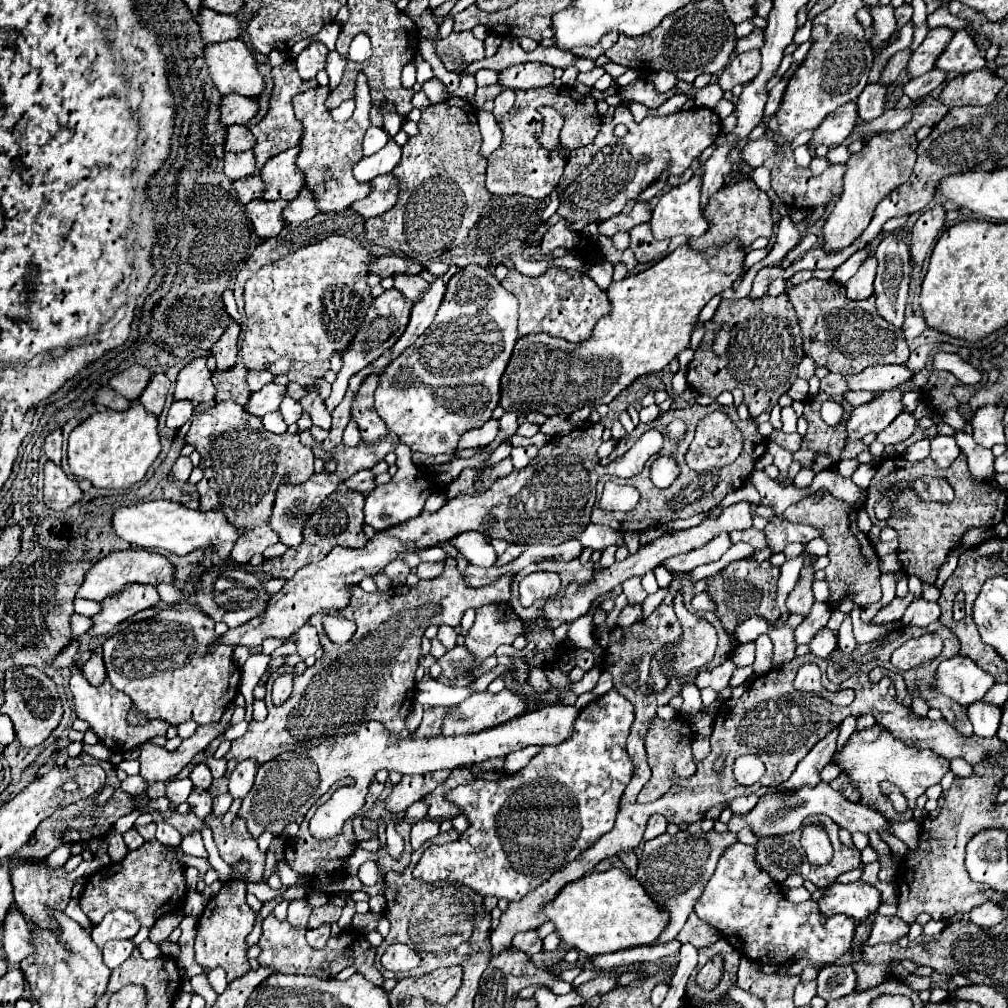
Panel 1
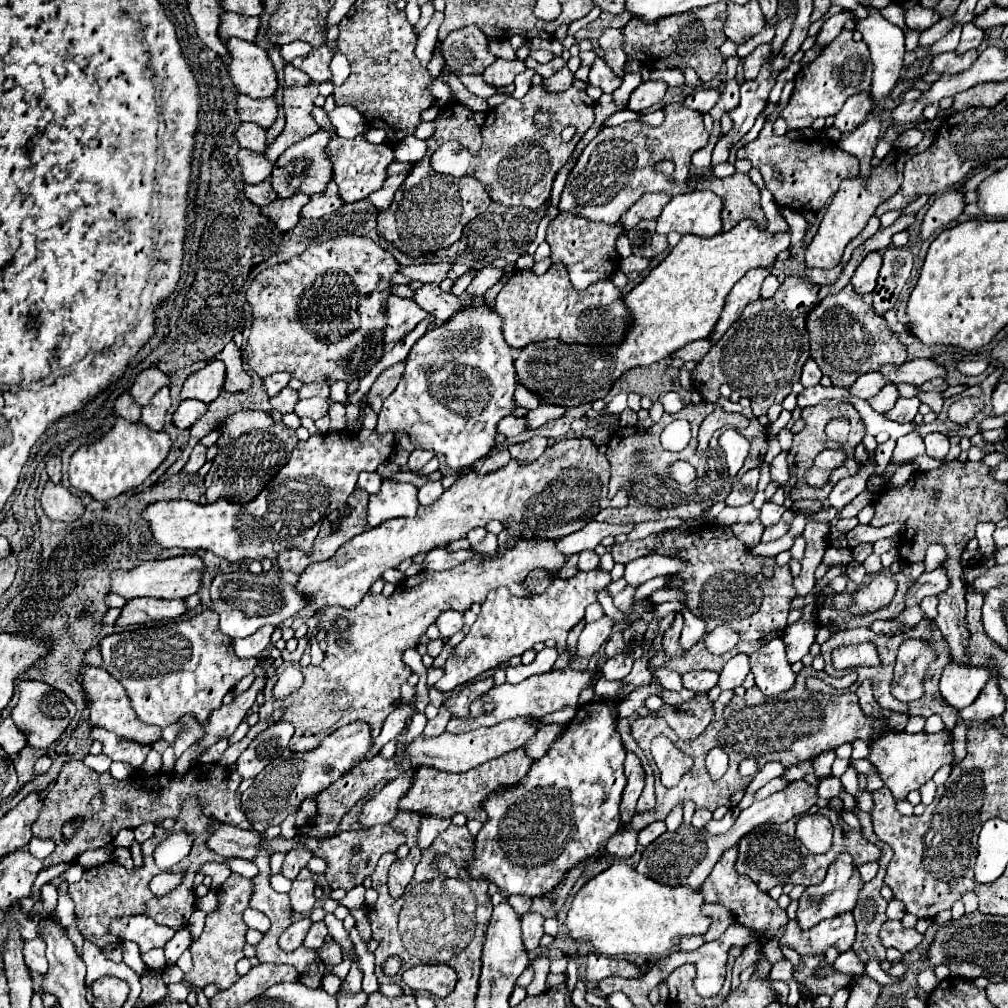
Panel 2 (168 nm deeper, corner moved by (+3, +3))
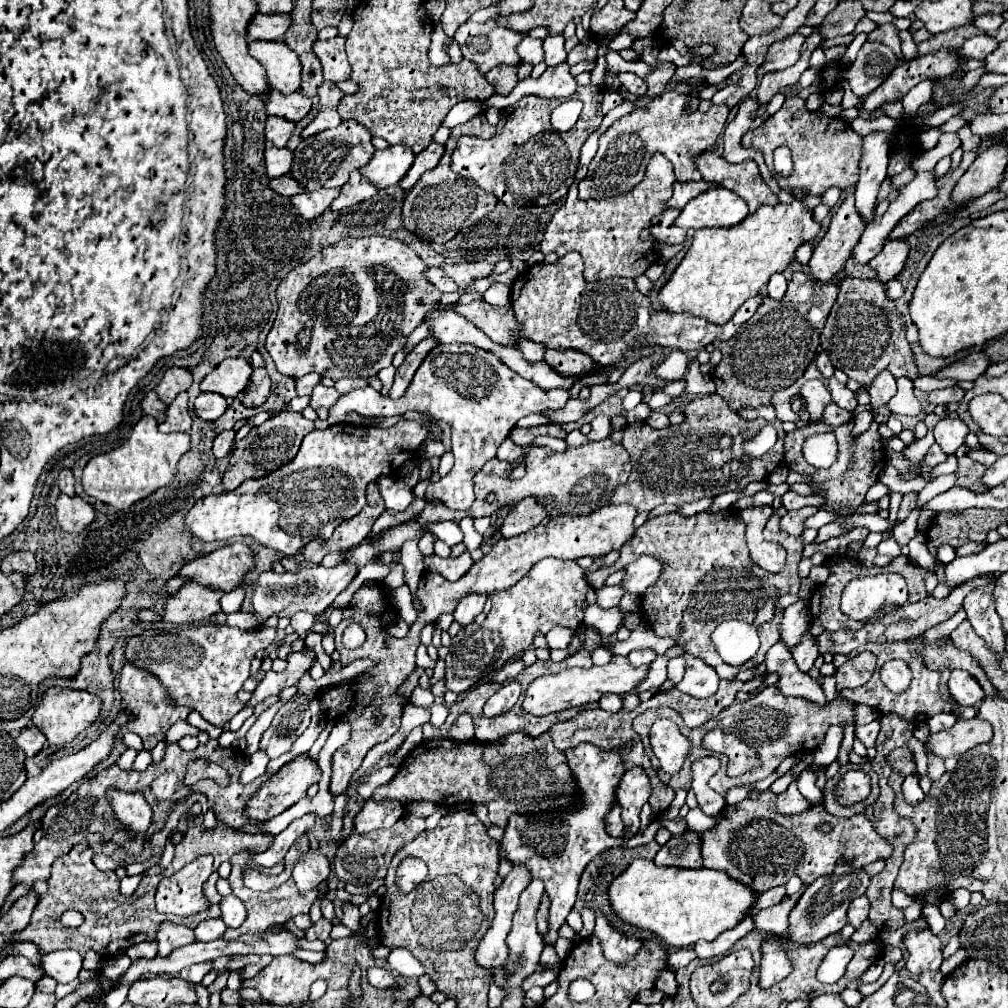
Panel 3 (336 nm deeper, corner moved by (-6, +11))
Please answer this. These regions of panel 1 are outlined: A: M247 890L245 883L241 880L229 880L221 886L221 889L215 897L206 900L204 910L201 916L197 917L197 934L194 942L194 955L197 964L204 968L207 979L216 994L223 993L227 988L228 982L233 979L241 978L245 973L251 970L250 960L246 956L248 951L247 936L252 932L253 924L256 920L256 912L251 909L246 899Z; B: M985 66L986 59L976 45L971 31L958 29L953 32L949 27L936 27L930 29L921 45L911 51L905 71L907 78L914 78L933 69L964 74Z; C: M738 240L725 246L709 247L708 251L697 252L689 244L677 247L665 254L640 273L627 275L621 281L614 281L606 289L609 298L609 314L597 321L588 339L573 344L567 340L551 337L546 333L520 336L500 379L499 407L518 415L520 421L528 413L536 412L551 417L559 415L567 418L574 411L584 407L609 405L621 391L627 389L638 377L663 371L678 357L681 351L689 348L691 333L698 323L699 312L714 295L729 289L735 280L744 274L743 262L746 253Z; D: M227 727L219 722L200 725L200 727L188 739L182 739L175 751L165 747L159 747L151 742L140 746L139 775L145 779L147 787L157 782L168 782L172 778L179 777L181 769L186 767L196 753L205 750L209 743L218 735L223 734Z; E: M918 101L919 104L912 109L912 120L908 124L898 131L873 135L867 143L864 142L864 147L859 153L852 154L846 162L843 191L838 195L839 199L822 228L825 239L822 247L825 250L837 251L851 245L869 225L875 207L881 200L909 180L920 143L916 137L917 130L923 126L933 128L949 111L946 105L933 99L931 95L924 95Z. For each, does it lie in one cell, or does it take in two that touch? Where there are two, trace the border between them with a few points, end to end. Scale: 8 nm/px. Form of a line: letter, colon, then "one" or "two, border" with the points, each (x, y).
A: two, border (204, 970), (219, 967), (224, 971), (228, 981)
B: two, border (954, 32), (947, 45), (936, 57), (933, 64), (934, 68)
C: one
D: one
E: one

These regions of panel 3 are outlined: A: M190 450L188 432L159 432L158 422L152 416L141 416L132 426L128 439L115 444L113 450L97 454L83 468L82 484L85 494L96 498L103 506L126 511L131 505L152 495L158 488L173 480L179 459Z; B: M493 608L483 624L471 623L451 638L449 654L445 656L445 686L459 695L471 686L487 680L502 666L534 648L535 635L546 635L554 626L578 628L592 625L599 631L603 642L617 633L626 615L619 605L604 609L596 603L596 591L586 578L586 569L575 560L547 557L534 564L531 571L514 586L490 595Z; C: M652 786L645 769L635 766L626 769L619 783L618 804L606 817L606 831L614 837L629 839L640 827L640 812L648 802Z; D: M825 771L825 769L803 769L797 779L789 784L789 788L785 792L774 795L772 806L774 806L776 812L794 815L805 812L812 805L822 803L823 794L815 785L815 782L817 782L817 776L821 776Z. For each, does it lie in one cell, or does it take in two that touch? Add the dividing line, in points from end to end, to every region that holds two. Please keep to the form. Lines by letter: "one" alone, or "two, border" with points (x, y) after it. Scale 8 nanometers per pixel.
A: one
B: two, border (596, 603), (592, 603), (585, 610), (581, 622), (583, 625)
C: two, border (619, 803), (621, 819), (625, 824), (624, 836)
D: two, border (795, 781), (797, 788), (811, 805)

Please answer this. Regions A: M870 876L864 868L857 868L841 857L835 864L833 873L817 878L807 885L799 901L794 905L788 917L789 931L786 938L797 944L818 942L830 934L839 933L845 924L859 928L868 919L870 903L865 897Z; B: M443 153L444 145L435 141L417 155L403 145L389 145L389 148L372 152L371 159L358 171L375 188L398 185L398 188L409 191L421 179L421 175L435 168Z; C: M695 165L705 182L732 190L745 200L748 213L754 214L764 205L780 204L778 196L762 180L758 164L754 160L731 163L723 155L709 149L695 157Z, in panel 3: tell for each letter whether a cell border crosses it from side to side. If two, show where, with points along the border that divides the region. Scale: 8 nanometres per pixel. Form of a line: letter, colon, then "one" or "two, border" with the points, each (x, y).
A: two, border (864, 895), (857, 896), (848, 905), (845, 914), (848, 922)
B: two, border (415, 154), (412, 164), (398, 184)
C: one

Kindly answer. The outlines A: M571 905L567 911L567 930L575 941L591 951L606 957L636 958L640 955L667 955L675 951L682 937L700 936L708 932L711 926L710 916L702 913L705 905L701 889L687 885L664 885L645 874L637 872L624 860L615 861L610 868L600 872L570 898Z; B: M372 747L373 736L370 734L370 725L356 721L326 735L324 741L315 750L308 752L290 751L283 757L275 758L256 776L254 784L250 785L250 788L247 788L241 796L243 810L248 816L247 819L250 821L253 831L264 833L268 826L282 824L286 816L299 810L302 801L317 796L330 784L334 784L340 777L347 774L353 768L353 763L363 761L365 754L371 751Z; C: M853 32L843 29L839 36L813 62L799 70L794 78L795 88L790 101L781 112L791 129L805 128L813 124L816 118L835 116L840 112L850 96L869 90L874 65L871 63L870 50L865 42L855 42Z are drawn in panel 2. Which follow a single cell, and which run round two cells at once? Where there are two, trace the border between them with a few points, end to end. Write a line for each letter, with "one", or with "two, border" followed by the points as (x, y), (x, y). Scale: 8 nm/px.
A: one
B: one
C: one

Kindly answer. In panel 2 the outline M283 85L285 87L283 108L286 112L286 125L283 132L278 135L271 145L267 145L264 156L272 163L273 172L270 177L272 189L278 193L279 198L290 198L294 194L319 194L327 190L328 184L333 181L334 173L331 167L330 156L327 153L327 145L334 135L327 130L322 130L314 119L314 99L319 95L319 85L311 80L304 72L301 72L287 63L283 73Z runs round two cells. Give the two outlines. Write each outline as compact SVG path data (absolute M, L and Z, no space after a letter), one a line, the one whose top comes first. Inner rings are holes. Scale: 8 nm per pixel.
M287 63L283 73L283 85L285 87L283 108L286 112L286 125L283 128L283 132L275 139L276 141L271 145L267 145L267 150L263 152L264 156L271 160L272 163L275 163L281 154L284 154L285 150L290 149L294 144L301 142L307 136L311 136L311 134L321 129L313 116L314 99L319 95L318 83L311 80L309 76L298 70L292 63Z
M320 129L281 154L273 166L270 177L272 189L278 193L279 198L290 198L299 193L312 197L313 194L327 190L328 184L333 181L334 177L330 156L327 153L327 145L333 135L327 130Z

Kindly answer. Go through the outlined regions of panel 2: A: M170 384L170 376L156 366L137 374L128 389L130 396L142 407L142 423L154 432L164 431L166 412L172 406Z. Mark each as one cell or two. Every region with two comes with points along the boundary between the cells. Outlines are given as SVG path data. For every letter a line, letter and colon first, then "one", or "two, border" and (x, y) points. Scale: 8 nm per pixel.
A: two, border (168, 387), (162, 387), (142, 407)

